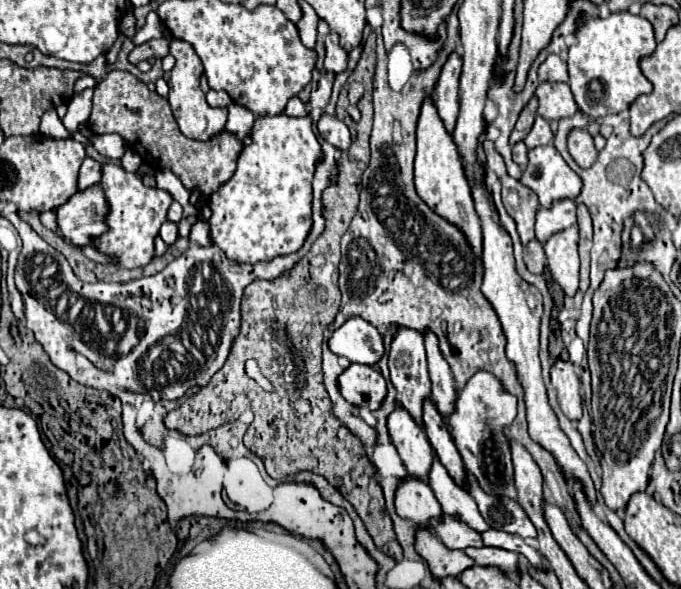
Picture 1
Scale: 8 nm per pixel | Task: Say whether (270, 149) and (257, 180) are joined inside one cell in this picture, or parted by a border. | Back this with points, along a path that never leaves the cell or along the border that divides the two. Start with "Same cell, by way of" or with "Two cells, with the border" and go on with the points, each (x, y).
Same cell, by way of (264, 166)

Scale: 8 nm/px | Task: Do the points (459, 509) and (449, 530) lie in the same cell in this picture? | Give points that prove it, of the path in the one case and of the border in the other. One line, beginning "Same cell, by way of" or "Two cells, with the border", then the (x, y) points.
Two cells, with the border (443, 514), (448, 515), (449, 518), (458, 519), (458, 521), (465, 523), (465, 526), (471, 527), (474, 531), (477, 531), (477, 534), (481, 534)

